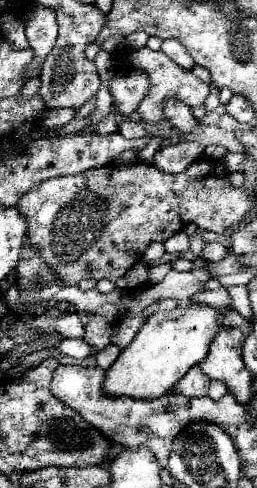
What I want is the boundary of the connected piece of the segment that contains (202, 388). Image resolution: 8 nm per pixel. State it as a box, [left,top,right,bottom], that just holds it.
[172,366,210,398]

